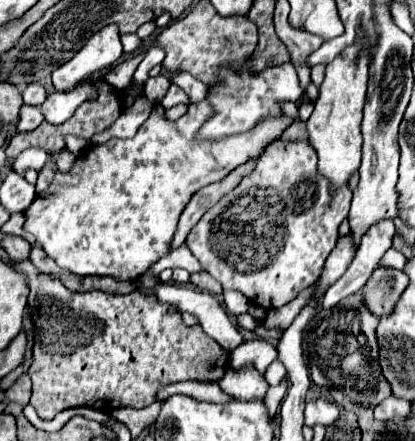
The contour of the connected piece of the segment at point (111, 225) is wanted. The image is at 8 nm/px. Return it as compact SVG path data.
M208 101L192 103L188 113L176 121L166 119L162 105L154 105L150 117L132 139L110 139L104 145L96 145L82 153L68 173L56 173L52 185L24 211L24 231L36 237L44 253L52 257L58 267L72 271L74 275L110 275L116 281L136 281L150 265L172 251L172 237L190 195L218 179L224 179L246 159L260 155L266 143L278 139L292 123L292 117L286 115L268 117L248 133L194 145L196 131L210 115L212 109Z

